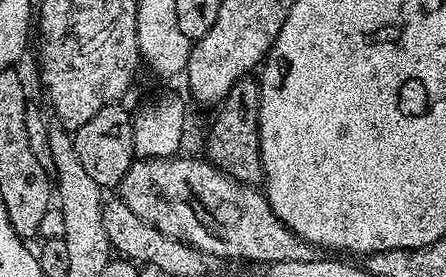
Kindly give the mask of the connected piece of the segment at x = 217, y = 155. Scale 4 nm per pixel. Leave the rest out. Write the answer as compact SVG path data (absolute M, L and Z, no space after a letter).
M249 74L243 76L238 82L234 82L234 86L226 94L226 98L221 100L218 107L215 109L216 121L212 124L212 129L208 132L208 153L206 159L209 164L213 164L218 170L222 170L230 178L234 178L243 184L250 184L253 186L260 186L264 183L264 163L262 162L262 154L260 153L260 123L258 122L258 110L260 109L260 81L255 75Z

